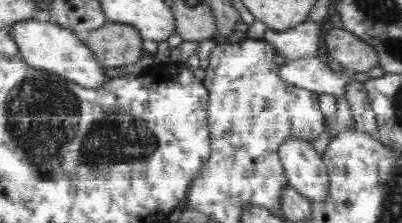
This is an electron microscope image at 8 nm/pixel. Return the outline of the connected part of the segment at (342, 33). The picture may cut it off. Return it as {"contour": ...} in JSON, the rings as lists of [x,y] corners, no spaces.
{"contour":[[[338,24],[323,36],[323,44],[327,56],[352,73],[368,73],[379,66],[379,54],[373,45]]]}

